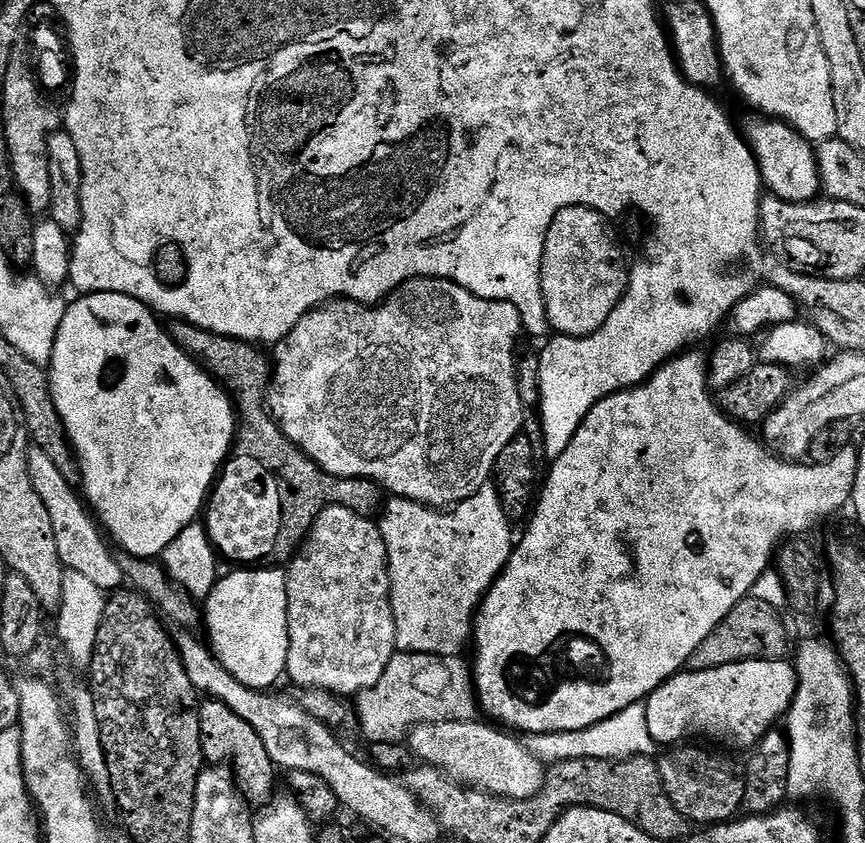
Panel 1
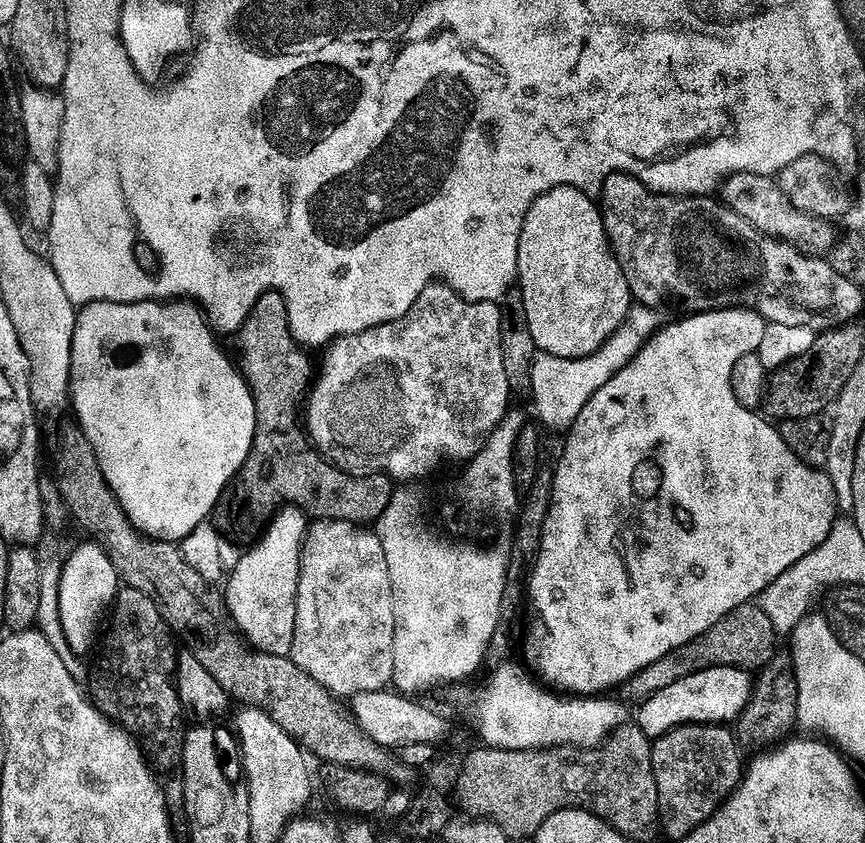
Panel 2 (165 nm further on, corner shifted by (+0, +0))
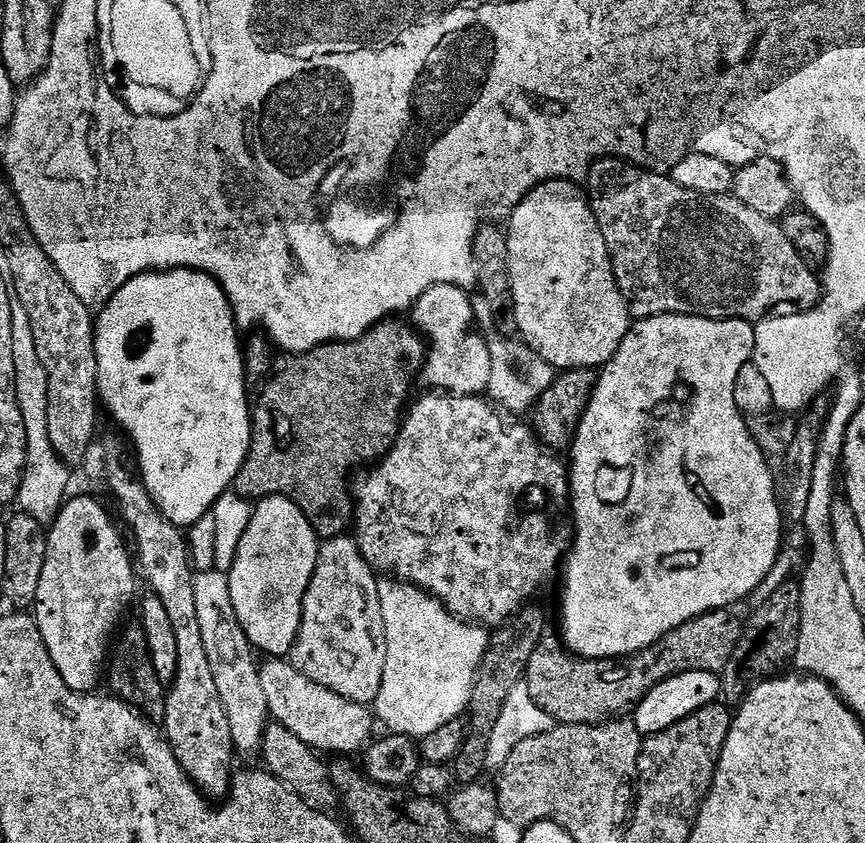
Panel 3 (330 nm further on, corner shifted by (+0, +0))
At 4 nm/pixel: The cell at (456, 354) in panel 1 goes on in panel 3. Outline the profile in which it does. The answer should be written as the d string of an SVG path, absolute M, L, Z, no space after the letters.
M456 284L430 286L430 290L412 305L410 320L426 341L422 380L432 387L429 389L453 396L483 397L490 386L494 352L476 333L476 316L472 313L472 300L468 296L471 295Z

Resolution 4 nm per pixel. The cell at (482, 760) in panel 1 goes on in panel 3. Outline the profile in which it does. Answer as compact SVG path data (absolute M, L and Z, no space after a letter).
M265 659L259 669L271 719L296 734L298 738L302 738L316 752L359 753L373 739L374 716L365 705L342 698L334 694L334 690L326 690L326 686L318 682L310 682L310 678L302 675L295 664L287 659Z

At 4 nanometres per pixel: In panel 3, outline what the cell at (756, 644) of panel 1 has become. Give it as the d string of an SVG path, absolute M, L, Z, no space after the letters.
M728 610L708 612L678 626L656 644L618 660L583 660L574 656L555 635L545 635L528 663L530 698L562 724L606 724L629 714L662 682L691 672L723 673L744 635L744 624Z

